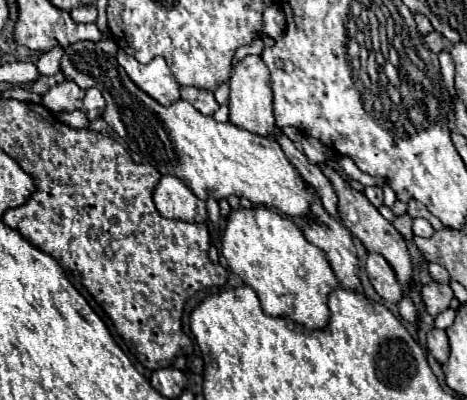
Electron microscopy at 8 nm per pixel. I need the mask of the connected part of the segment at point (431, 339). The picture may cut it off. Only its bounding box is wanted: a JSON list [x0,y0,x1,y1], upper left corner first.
[428,329,450,363]

